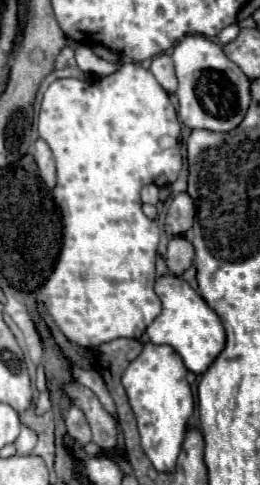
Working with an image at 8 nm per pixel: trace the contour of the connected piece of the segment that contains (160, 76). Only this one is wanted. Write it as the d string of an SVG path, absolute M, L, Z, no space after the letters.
M162 53L158 57L152 59L152 67L150 67L152 75L158 79L158 83L166 89L166 93L176 93L176 87L178 87L178 79L174 75L174 63L172 63L172 57Z

